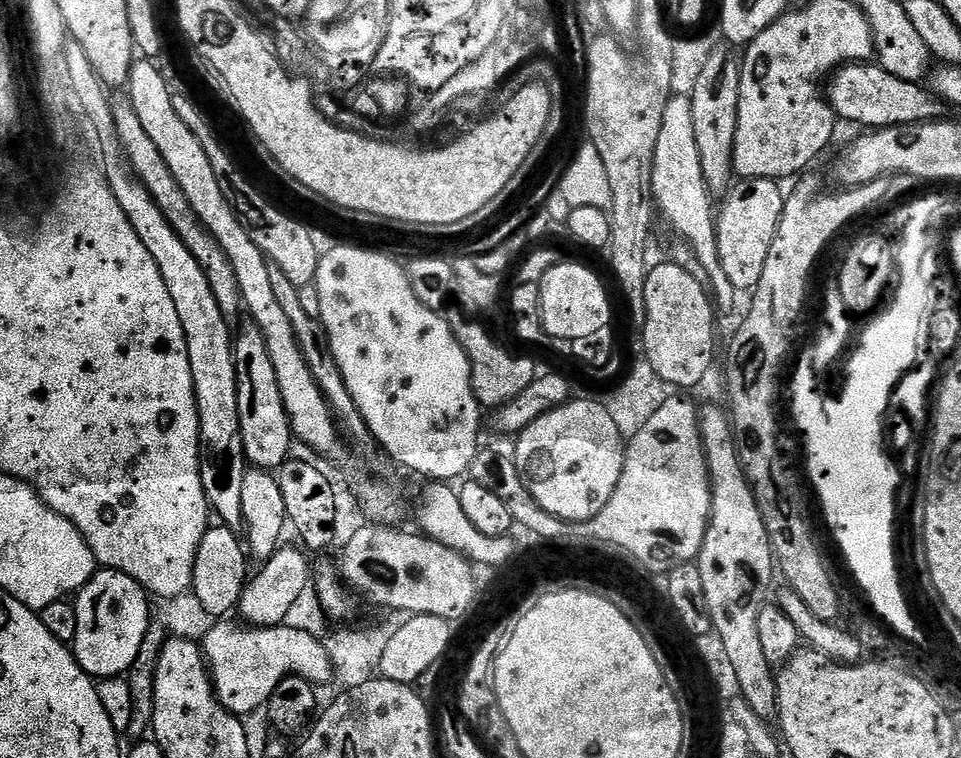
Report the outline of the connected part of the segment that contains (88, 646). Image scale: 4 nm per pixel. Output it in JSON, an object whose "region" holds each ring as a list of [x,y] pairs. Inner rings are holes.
{"region":[[[100,568],[86,582],[86,586],[75,593],[74,603],[78,614],[78,634],[70,647],[82,670],[93,678],[123,677],[128,667],[138,658],[138,650],[142,650],[142,638],[146,638],[150,627],[148,620],[149,593],[143,586],[128,576],[125,572],[119,572],[113,568]]]}

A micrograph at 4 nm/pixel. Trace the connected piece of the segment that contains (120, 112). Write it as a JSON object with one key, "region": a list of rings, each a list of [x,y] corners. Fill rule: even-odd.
{"region":[[[116,94],[111,99],[118,138],[122,142],[124,155],[128,157],[129,164],[136,171],[137,178],[146,186],[146,190],[150,190],[150,194],[158,202],[162,214],[166,214],[170,226],[174,226],[174,230],[182,238],[182,242],[186,242],[190,254],[194,254],[194,258],[198,258],[198,262],[214,290],[214,298],[218,298],[222,314],[229,318],[235,318],[239,312],[242,312],[242,299],[238,278],[235,277],[234,266],[228,261],[228,255],[220,248],[220,243],[216,241],[212,233],[200,223],[186,194],[182,192],[182,186],[178,186],[178,182],[174,180],[174,174],[170,174],[170,166],[166,166],[166,158],[162,158],[162,154],[158,154],[158,146],[154,146],[154,141],[146,134],[142,122],[138,119],[138,114],[134,114],[134,106],[128,101],[127,95]]]}

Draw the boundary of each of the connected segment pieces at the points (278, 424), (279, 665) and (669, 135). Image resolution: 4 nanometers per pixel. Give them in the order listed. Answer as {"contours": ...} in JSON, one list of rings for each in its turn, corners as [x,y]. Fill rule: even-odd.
{"contours":[[[[245,322],[234,336],[236,354],[236,381],[238,382],[238,418],[242,422],[242,442],[247,463],[254,468],[279,470],[285,460],[293,455],[294,433],[292,423],[282,402],[282,390],[278,386],[278,374],[274,374],[274,362],[270,362],[270,350],[266,350],[266,338],[257,324]]],[[[224,618],[213,623],[216,625],[202,639],[212,686],[220,705],[228,712],[248,718],[255,708],[263,709],[267,705],[270,694],[274,694],[282,678],[293,674],[307,676],[313,686],[333,682],[333,659],[324,648],[323,640],[285,626],[258,628],[230,621]]],[[[673,94],[666,102],[666,110],[662,110],[662,131],[654,146],[652,163],[652,198],[659,219],[661,216],[680,235],[700,264],[711,265],[718,254],[714,200],[702,174],[702,158],[698,158],[691,95]]]]}

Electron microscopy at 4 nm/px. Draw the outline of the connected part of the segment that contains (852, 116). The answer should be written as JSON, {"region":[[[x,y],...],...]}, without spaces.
{"region":[[[876,62],[845,64],[831,73],[827,84],[826,99],[837,117],[841,121],[861,124],[864,127],[861,129],[864,130],[893,128],[899,124],[927,124],[945,115],[944,101],[923,83],[894,78],[894,74],[890,74]]]}

